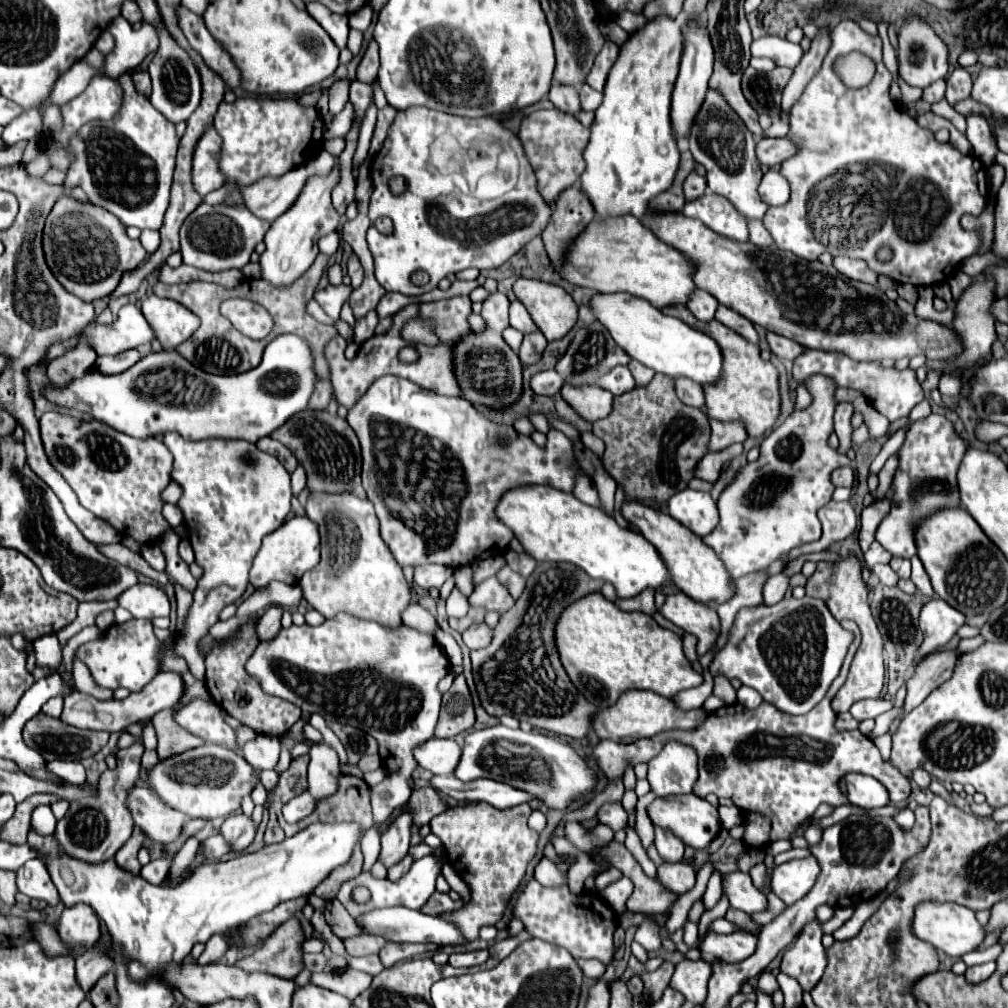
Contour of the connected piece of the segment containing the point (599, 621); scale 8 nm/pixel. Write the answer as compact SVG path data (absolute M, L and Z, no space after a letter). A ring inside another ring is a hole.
M600 593L586 595L582 599L578 599L576 603L572 603L570 607L566 607L566 611L562 613L562 617L556 623L556 645L558 645L560 659L562 659L562 665L568 673L568 677L572 679L576 689L598 709L612 707L618 701L618 697L630 689L648 689L662 697L672 699L680 691L698 687L704 681L702 675L698 671L694 671L692 663L684 657L682 639L676 633L662 629L646 613L620 611L612 601L604 599Z

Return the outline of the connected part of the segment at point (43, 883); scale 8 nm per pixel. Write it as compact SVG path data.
M40 859L26 861L16 871L16 885L18 891L28 895L30 899L44 899L48 905L58 903L58 891L50 879L46 865Z

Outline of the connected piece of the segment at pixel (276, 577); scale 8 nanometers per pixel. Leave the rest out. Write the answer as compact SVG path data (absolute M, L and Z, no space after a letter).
M292 517L282 523L274 533L266 535L262 541L262 549L254 559L254 573L250 573L250 583L258 589L268 585L270 581L284 581L284 583L298 583L300 577L316 567L320 561L320 537L318 527L308 517Z

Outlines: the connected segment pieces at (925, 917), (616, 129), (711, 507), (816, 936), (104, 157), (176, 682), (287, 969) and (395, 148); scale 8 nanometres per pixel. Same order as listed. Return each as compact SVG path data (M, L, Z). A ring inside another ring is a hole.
M920 903L916 907L914 915L914 935L920 939L926 939L932 943L936 949L944 951L950 957L962 957L964 953L976 951L984 939L986 939L986 929L984 925L978 923L976 913L968 907L962 907L958 903Z
M668 17L652 19L644 29L630 35L628 43L620 47L618 61L614 63L606 87L604 101L596 109L596 117L590 125L590 141L584 149L586 169L578 179L580 191L590 199L594 213L598 219L608 215L634 215L644 217L648 213L648 205L662 191L668 191L674 183L674 175L680 165L680 149L676 143L676 135L670 119L670 101L672 89L678 75L678 63L682 53L682 33L680 23Z
M684 489L670 497L668 513L698 537L708 535L718 525L718 509L710 493Z
M812 919L800 931L794 947L786 949L782 957L782 971L794 975L802 989L812 989L826 969L826 949L822 945L822 921Z
M128 73L122 75L118 83L124 89L124 101L118 115L110 121L86 123L72 139L70 147L76 153L76 161L62 183L64 195L70 197L72 189L80 185L90 197L90 203L110 211L126 227L160 229L168 209L178 137L174 125L152 107L148 97L134 89Z
M160 671L142 691L132 693L130 697L126 697L124 701L116 701L116 699L108 699L108 701L100 701L88 693L82 691L72 691L66 699L64 699L64 711L60 715L60 719L72 727L80 727L80 729L94 729L94 731L108 731L108 733L120 733L124 731L128 725L132 723L140 723L140 721L148 721L152 719L158 711L168 709L178 705L178 701L182 699L186 691L182 673L174 673L174 671Z
M288 919L270 935L270 939L266 939L262 949L258 949L250 957L236 961L236 967L248 973L262 971L292 979L302 971L302 941L304 933L300 923L296 919Z
M426 107L398 111L388 131L388 139L384 141L378 155L374 155L370 161L370 179L374 187L368 209L370 221L376 221L382 215L388 215L394 221L392 235L382 235L376 231L376 227L368 229L368 245L374 255L376 279L386 291L398 291L404 295L422 295L432 291L438 287L440 279L468 267L500 267L530 239L544 231L552 213L552 207L546 205L536 191L536 177L524 157L520 141L508 129L492 123L492 117L464 119ZM442 133L454 135L460 145L472 143L476 139L498 139L508 143L520 161L520 177L516 187L506 195L490 201L480 201L458 191L452 177L442 175L428 161L430 145L442 137ZM394 175L400 175L408 181L408 189L398 197L394 197L388 187L388 179ZM418 269L430 275L430 281L424 287L410 283L410 275Z

